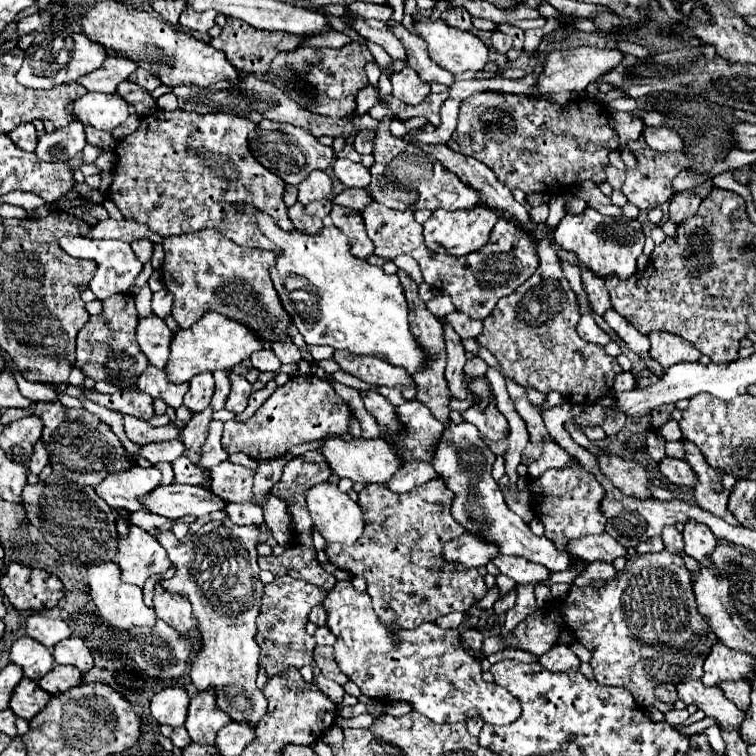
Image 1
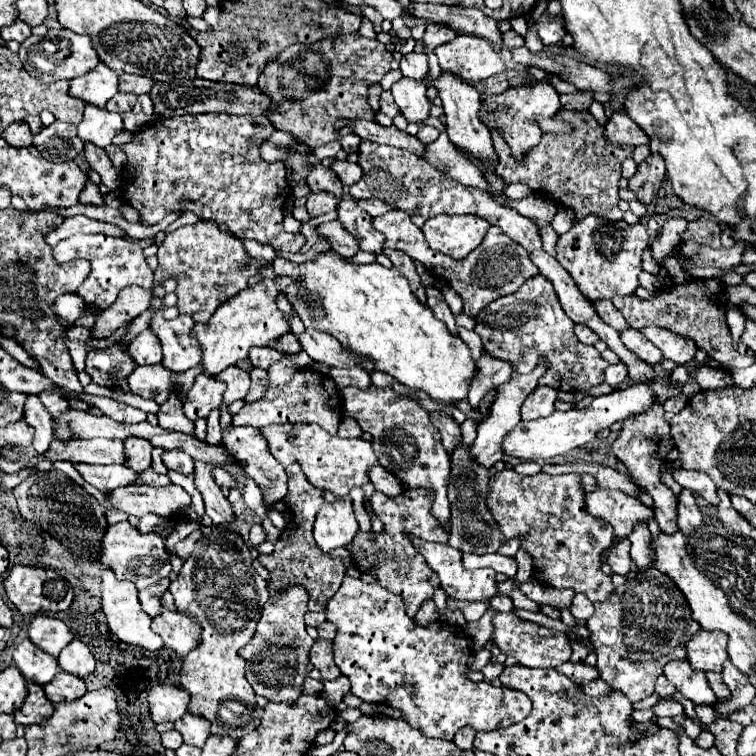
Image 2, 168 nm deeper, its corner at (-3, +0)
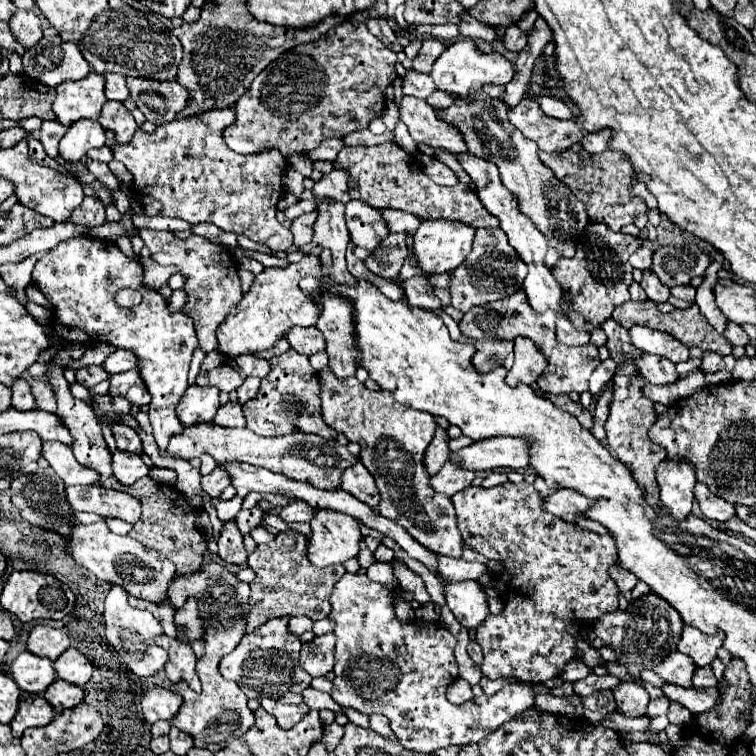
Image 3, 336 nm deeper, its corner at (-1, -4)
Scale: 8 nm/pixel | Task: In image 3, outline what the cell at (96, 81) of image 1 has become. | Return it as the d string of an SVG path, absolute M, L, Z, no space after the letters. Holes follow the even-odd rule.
M88 73L80 81L60 83L58 95L52 103L56 119L64 125L70 125L78 119L98 119L102 105L106 103L104 95L106 79L100 73Z

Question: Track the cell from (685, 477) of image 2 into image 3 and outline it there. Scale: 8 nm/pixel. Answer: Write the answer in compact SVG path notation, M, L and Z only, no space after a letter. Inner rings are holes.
M696 483L694 495L696 495L696 501L698 501L700 511L702 511L704 517L724 523L734 515L734 505L730 505L728 501L722 501L718 495L710 493L710 489L706 485Z

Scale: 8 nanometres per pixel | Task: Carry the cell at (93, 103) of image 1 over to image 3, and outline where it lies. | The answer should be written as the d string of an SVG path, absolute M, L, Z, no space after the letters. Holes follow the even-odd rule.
M76 121L60 141L60 157L74 163L90 149L100 149L106 143L106 129L98 121Z

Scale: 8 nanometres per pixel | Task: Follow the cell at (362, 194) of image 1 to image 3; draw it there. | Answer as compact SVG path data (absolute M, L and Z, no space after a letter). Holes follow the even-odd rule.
M378 209L384 217L384 221L388 223L388 229L392 233L396 231L416 231L418 225L420 225L420 219L416 219L412 213L404 213L404 211L398 211L398 209Z

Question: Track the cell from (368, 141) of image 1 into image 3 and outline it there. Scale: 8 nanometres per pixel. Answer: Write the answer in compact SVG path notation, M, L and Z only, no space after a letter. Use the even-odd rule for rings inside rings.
M328 139L318 149L310 151L308 157L314 159L314 161L318 161L318 159L322 159L322 161L334 161L334 157L338 157L338 153L340 153L342 147L344 147L342 139Z

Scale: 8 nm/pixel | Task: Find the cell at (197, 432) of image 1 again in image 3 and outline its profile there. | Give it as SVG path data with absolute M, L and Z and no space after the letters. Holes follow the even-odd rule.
M234 519L224 521L224 525L222 525L222 533L218 537L218 555L224 563L236 563L236 565L246 563L248 555L244 551L242 533Z

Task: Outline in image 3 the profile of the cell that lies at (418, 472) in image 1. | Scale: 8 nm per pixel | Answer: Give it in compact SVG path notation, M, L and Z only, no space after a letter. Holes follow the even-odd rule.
M356 463L342 473L342 487L362 503L370 507L378 505L378 487L374 485L374 477L370 477L370 471L362 463Z

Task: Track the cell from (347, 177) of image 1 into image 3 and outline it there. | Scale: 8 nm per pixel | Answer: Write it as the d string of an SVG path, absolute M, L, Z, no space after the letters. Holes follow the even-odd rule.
M334 169L334 171L326 173L314 185L314 195L318 199L328 197L328 199L334 199L334 201L348 203L350 201L350 193L348 193L348 173L342 171L342 169Z

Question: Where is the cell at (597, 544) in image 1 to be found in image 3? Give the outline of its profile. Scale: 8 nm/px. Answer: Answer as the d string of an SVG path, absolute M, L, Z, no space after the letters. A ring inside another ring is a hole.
M614 563L612 567L610 567L610 577L616 581L616 585L618 585L618 589L620 591L630 591L630 589L634 589L634 585L636 585L636 577L634 577L634 573L630 573L628 569L622 569L622 565L618 565L618 563Z

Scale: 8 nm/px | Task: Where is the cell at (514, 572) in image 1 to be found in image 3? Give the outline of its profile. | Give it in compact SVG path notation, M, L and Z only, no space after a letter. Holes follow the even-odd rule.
M438 557L438 571L448 581L466 581L466 579L480 579L488 575L488 567L482 563L470 563L456 557Z

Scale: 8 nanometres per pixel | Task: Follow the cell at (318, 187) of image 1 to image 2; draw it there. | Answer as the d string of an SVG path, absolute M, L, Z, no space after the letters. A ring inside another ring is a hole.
M310 193L308 195L308 203L306 203L306 209L312 217L318 217L318 215L324 215L328 211L332 211L336 207L336 199L330 195L330 193Z

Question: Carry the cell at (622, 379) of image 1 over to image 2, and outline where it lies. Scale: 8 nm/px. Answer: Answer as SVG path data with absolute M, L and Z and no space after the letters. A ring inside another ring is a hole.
M616 363L616 365L610 365L606 371L604 371L606 375L606 383L610 385L610 387L616 387L616 385L620 385L624 379L626 379L626 369L624 369L624 365L622 363Z

